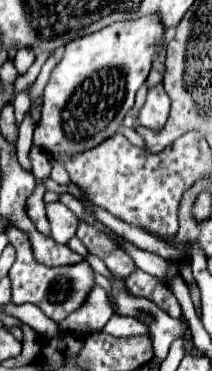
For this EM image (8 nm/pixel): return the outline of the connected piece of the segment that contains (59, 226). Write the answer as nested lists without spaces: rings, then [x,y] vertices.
[[[52,202],[46,204],[46,215],[52,228],[52,238],[58,244],[68,244],[72,236],[76,236],[76,224],[70,226],[74,216],[66,216],[66,206],[62,202]]]

